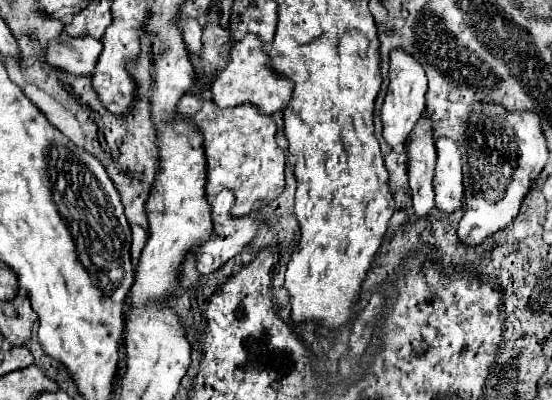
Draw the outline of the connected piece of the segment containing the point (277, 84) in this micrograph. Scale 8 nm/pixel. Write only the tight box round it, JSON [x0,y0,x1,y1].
[211,35,293,115]

